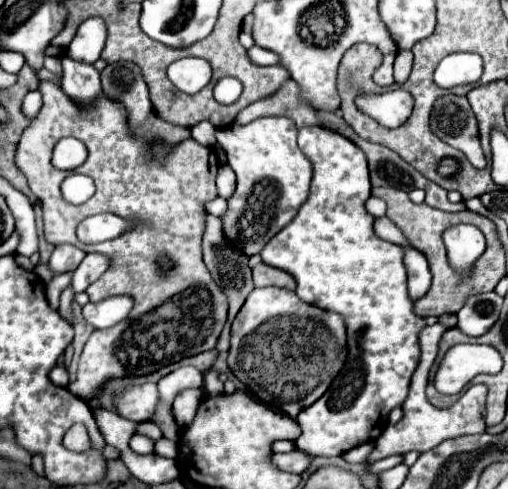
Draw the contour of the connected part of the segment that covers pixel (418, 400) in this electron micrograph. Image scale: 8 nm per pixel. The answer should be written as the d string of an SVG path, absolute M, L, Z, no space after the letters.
M436 323L436 325L428 325L422 329L420 333L420 349L422 349L422 357L420 357L420 365L412 377L410 383L410 393L408 399L404 401L402 409L404 409L404 417L402 421L398 421L396 425L388 425L382 435L376 439L376 449L370 455L370 463L396 455L396 453L408 453L408 451L428 451L432 447L436 447L438 443L446 441L446 439L454 439L454 437L462 437L462 435L474 435L474 433L484 433L486 425L484 425L484 403L486 403L486 385L474 385L468 387L464 391L464 395L450 405L448 409L438 409L434 407L428 399L426 399L426 390L428 384L428 376L430 368L438 355L438 345L442 335L448 331L448 327Z

